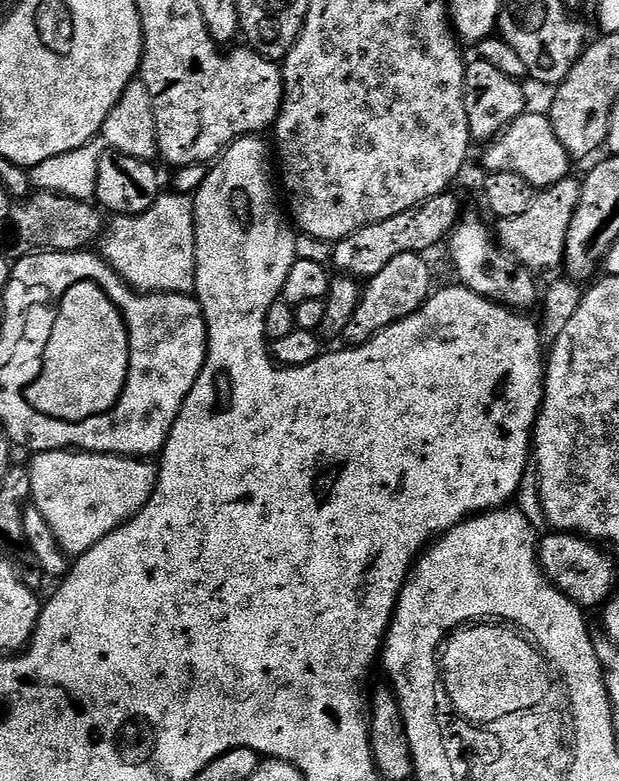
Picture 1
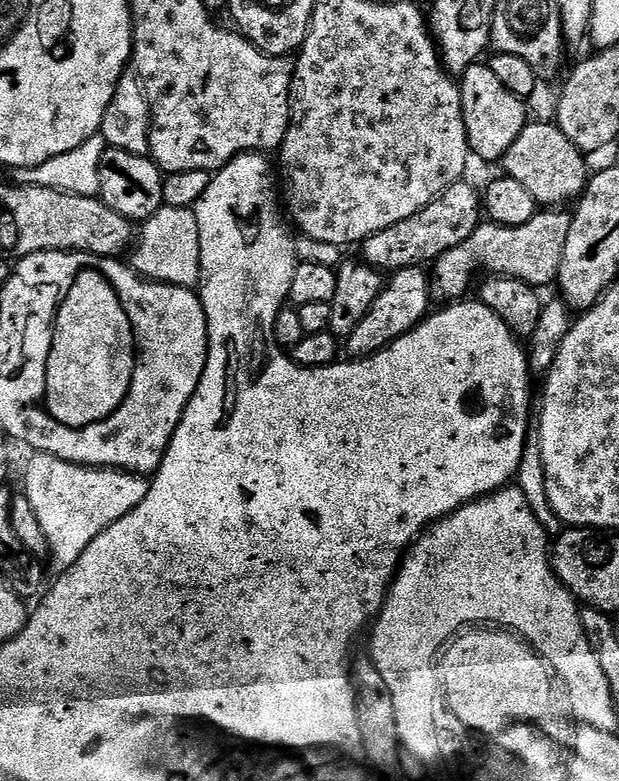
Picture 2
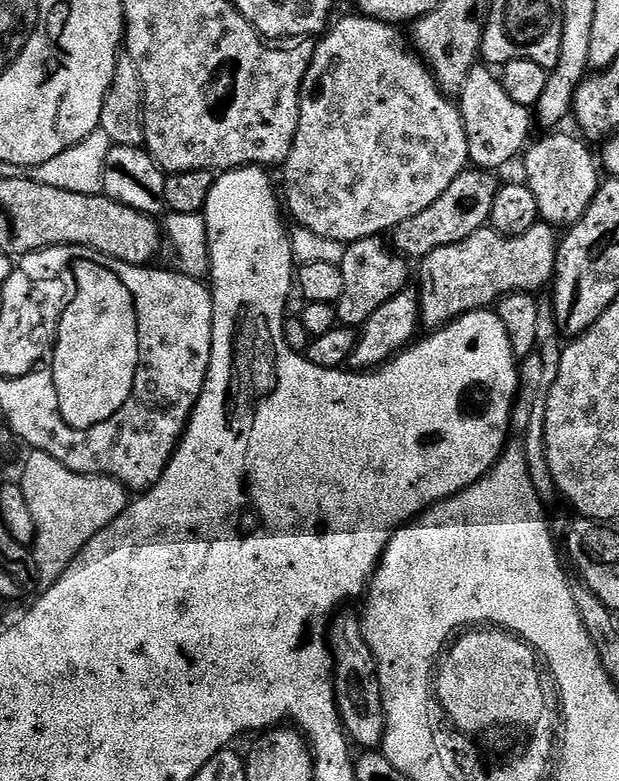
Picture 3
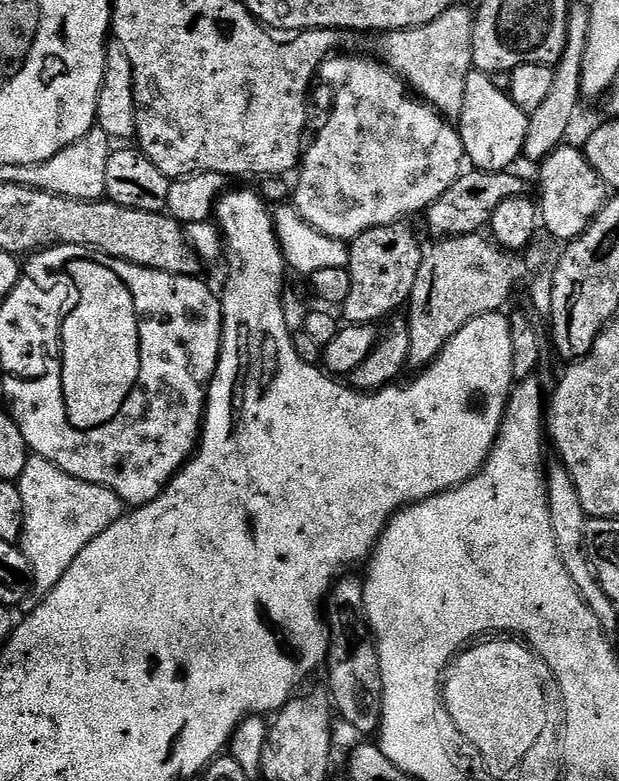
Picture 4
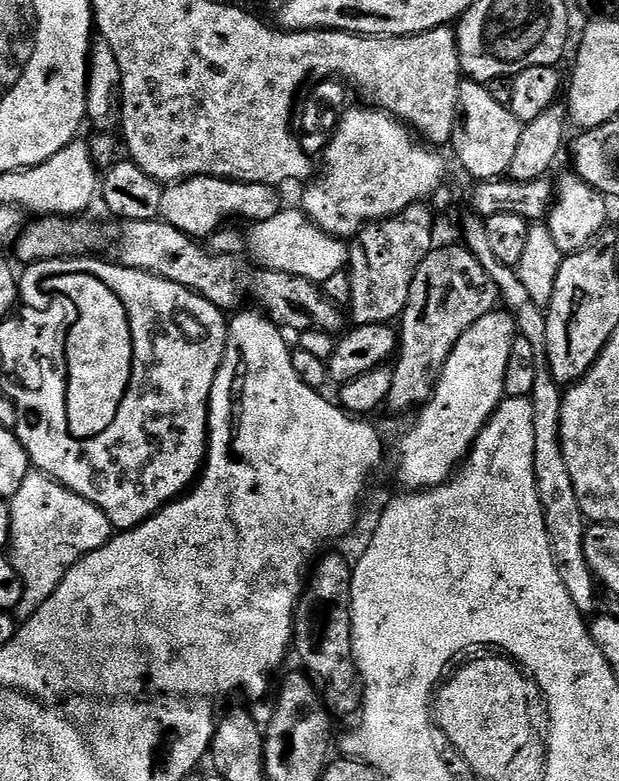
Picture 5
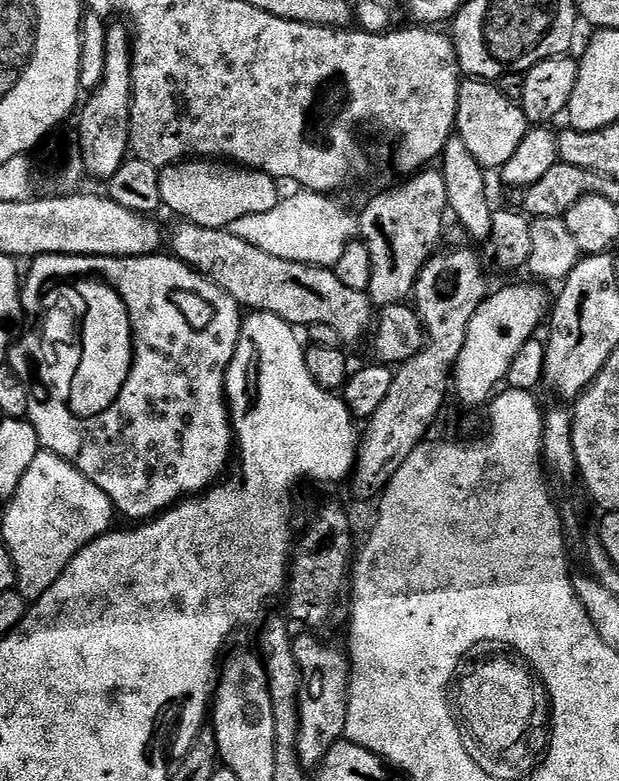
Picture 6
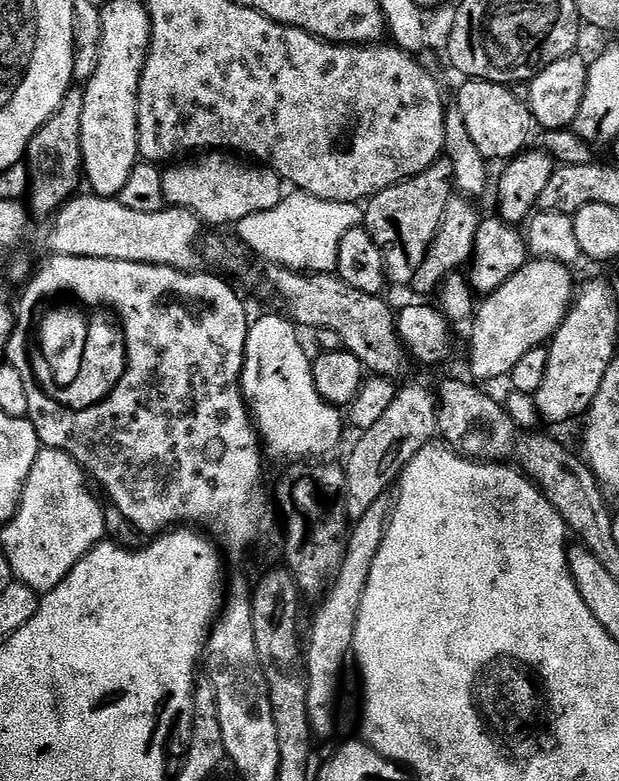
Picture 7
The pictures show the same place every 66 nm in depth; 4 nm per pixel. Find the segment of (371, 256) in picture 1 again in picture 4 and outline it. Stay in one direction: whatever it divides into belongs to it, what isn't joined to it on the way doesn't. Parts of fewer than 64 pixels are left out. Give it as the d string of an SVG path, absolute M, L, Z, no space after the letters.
M479 170L465 171L438 198L426 209L428 216L428 228L436 235L436 238L447 238L449 236L470 236L479 233L489 227L494 210L503 200L509 200L514 196L525 195L524 180L520 176L515 176L515 171L506 172L482 172Z

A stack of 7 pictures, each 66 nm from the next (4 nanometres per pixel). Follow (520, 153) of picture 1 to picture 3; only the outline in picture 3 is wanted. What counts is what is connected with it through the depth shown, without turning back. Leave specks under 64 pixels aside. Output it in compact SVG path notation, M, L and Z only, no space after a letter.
M564 130L544 134L541 140L533 139L525 147L522 153L522 161L524 160L522 180L538 202L540 220L543 223L571 226L579 222L592 205L602 183L602 172L594 152L587 148L589 145L579 135L567 136L560 131Z

